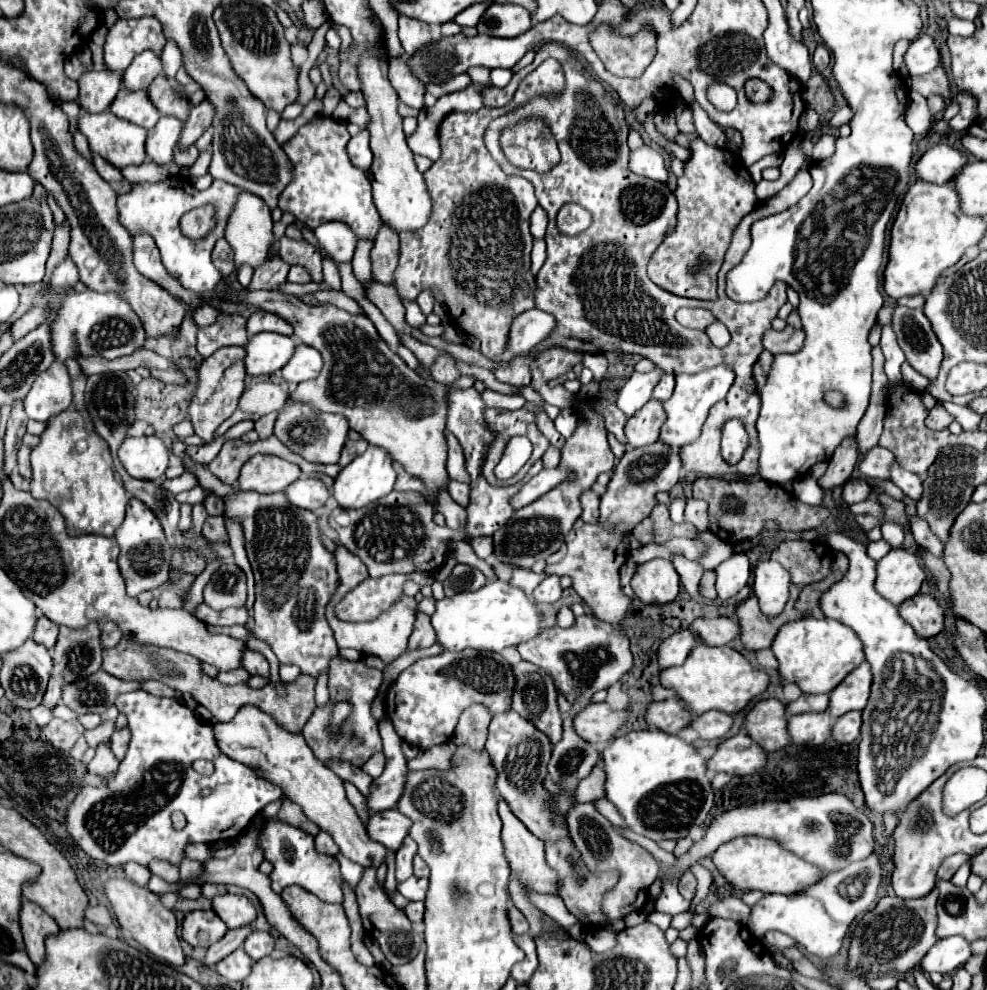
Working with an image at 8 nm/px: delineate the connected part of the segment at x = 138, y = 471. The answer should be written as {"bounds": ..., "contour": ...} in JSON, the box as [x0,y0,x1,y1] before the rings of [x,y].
{"bounds":[119,436,169,480],"contour":[[[159,436],[125,438],[119,450],[119,460],[133,478],[159,480],[169,464],[169,448]]]}

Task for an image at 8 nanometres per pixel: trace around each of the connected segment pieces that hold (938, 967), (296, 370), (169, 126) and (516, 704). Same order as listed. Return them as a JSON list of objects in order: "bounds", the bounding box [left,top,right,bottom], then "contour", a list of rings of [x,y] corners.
[{"bounds":[921,936,971,974],"contour":[[[947,936],[941,938],[923,958],[921,968],[931,974],[931,972],[941,972],[941,974],[951,974],[957,968],[961,968],[969,958],[971,958],[971,942],[963,936]]]},{"bounds":[281,344,323,384],"contour":[[[297,344],[293,358],[283,366],[281,372],[289,384],[299,384],[299,382],[317,378],[321,368],[323,368],[321,354],[317,350],[313,350],[311,346]]]},{"bounds":[147,116,183,164],"contour":[[[163,116],[147,136],[147,156],[157,164],[173,162],[173,152],[181,138],[183,122],[175,116]]]},{"bounds":[511,660,561,746],"contour":[[[525,660],[515,664],[513,672],[517,674],[517,690],[511,708],[527,722],[533,722],[555,746],[561,740],[561,714],[553,680]]]}]

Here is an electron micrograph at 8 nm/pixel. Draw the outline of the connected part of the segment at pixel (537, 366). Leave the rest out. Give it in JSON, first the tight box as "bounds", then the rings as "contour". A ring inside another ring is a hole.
{"bounds":[531,350,581,396],"contour":[[[545,350],[539,354],[539,358],[531,364],[531,386],[543,396],[543,388],[549,380],[567,374],[573,370],[575,364],[581,362],[581,354],[569,352],[569,350]]]}

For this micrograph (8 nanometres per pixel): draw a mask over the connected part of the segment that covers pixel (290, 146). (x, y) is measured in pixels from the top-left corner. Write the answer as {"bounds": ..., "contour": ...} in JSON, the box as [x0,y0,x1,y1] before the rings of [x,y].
{"bounds":[279,116,383,240],"contour":[[[315,116],[311,122],[301,126],[299,132],[283,144],[283,150],[293,162],[295,172],[293,182],[279,198],[279,208],[283,212],[295,214],[295,218],[311,230],[315,230],[321,222],[341,220],[351,226],[359,240],[375,240],[383,226],[383,220],[373,204],[371,180],[367,172],[355,168],[349,162],[345,150],[349,138],[351,136],[345,124],[333,118]]]}

